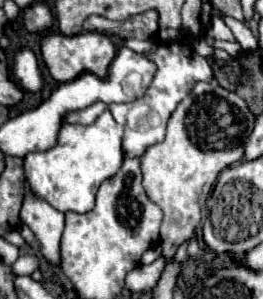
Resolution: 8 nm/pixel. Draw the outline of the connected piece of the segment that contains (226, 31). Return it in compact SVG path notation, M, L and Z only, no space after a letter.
M212 16L210 20L210 30L208 30L208 36L214 38L214 40L226 40L226 42L236 42L234 34L230 32L230 28L222 22L222 18L218 16Z

